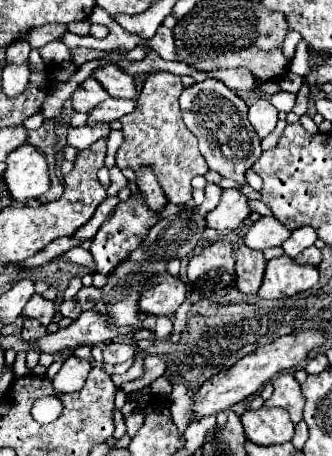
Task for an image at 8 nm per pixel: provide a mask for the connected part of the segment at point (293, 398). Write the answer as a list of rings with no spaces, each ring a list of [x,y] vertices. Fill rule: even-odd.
[[[280,374],[272,380],[274,384],[274,392],[268,400],[264,400],[264,406],[278,406],[288,410],[290,420],[294,424],[298,424],[302,420],[302,408],[304,408],[304,398],[300,392],[300,384],[296,382],[296,378],[292,374]]]

